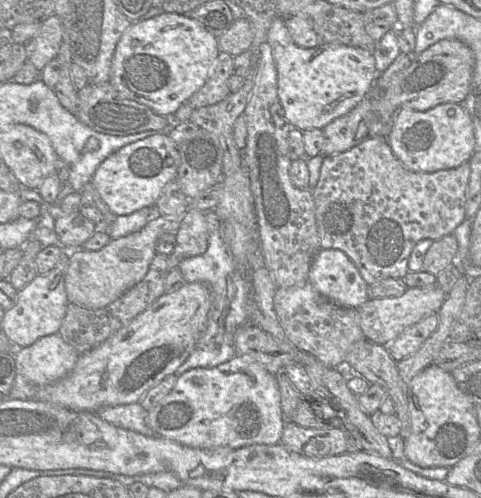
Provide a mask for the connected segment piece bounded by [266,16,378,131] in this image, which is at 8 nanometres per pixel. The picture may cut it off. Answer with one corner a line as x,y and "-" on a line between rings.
277,16
272,21
266,41
271,46
277,69
278,97
284,117
291,127
301,131
323,129
334,119
347,114
364,98
378,77
374,54
371,52
340,43
327,43
314,48
301,48
293,42
285,26
285,19
281,16

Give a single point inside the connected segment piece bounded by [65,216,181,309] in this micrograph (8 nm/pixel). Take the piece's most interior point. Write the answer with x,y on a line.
94,279

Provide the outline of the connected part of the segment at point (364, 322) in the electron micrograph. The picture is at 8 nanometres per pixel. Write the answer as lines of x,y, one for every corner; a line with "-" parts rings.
434,285
407,288
401,296
369,299
357,308
360,316
360,327
367,340
388,346
409,326
430,314
438,313
446,297
447,294
438,285

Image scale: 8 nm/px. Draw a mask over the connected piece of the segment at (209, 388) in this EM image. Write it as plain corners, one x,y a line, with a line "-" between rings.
235,355
231,360
212,368
193,368
179,375
172,391
147,412
147,425
158,437
166,438
195,449
280,443
285,418
281,394
275,375
250,356

